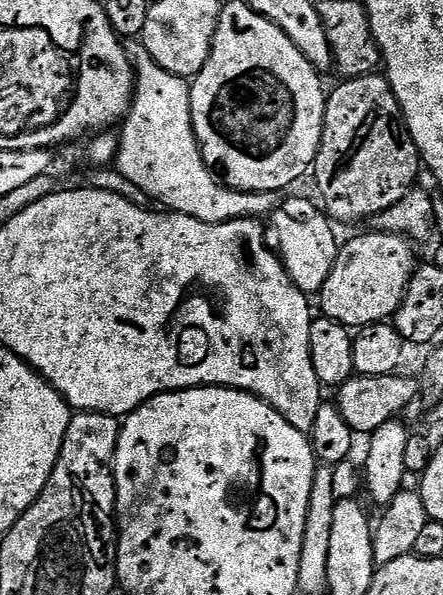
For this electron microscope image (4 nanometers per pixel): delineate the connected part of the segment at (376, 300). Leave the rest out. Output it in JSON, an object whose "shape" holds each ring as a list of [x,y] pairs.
{"shape":[[[375,229],[369,231],[369,235],[356,235],[337,250],[334,269],[330,269],[330,277],[326,277],[326,285],[318,293],[323,318],[338,321],[349,329],[391,320],[418,267],[413,244],[405,236]]]}

